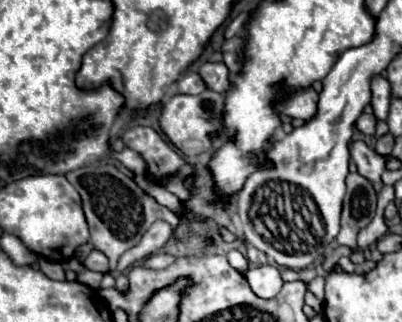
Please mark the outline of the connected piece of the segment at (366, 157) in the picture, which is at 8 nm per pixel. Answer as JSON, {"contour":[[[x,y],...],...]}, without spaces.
{"contour":[[[354,141],[350,145],[350,155],[354,159],[354,163],[358,165],[358,173],[362,177],[366,177],[372,185],[374,185],[374,191],[380,193],[384,183],[382,183],[382,173],[384,173],[384,165],[386,165],[386,157],[380,157],[376,155],[366,143],[362,141]]]}

